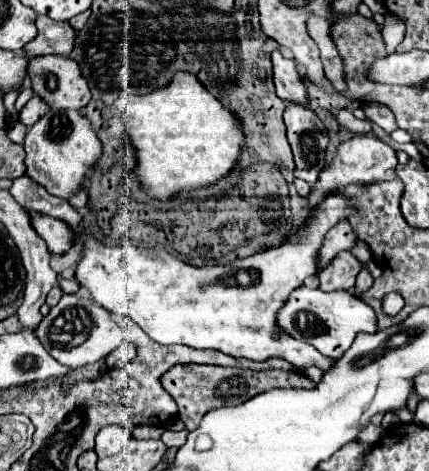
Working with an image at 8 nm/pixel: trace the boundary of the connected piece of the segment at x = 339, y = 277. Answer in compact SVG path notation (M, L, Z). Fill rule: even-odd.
M343 251L331 259L331 263L319 271L319 281L323 291L339 291L339 289L353 289L355 277L361 269L361 263L349 253Z

